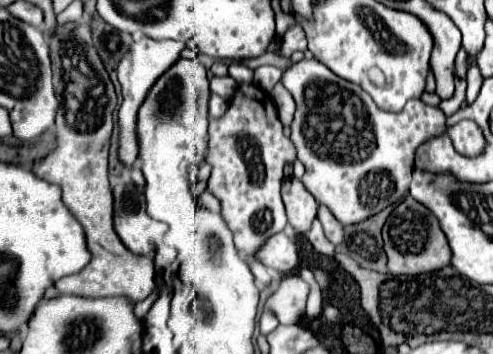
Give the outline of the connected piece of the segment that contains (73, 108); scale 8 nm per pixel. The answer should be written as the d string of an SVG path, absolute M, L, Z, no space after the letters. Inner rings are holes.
M70 23L66 27L60 27L60 25L56 27L56 33L50 37L50 59L52 59L54 87L58 89L58 101L60 101L58 117L56 117L58 145L54 149L54 153L50 153L50 157L36 161L32 171L36 177L50 181L54 185L60 185L62 201L72 211L72 215L82 223L86 241L88 241L88 249L92 253L92 261L82 273L74 275L74 277L64 277L54 287L64 295L78 295L78 297L92 297L92 299L96 299L96 297L128 297L128 301L132 305L136 305L154 293L156 269L154 269L152 257L130 253L130 249L124 247L124 243L120 241L120 237L114 231L113 193L110 183L108 183L108 151L110 151L110 135L114 129L112 111L116 107L114 85L92 45L90 29L86 29L86 25L82 25L82 23L76 23L76 25Z

